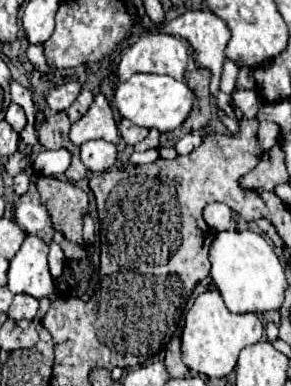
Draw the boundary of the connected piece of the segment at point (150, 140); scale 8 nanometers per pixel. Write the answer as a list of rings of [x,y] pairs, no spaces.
[[[152,128],[150,134],[148,134],[142,142],[138,142],[138,144],[134,146],[134,150],[144,152],[144,150],[148,150],[148,148],[158,148],[158,138],[160,138],[160,132],[158,132],[156,128]]]

